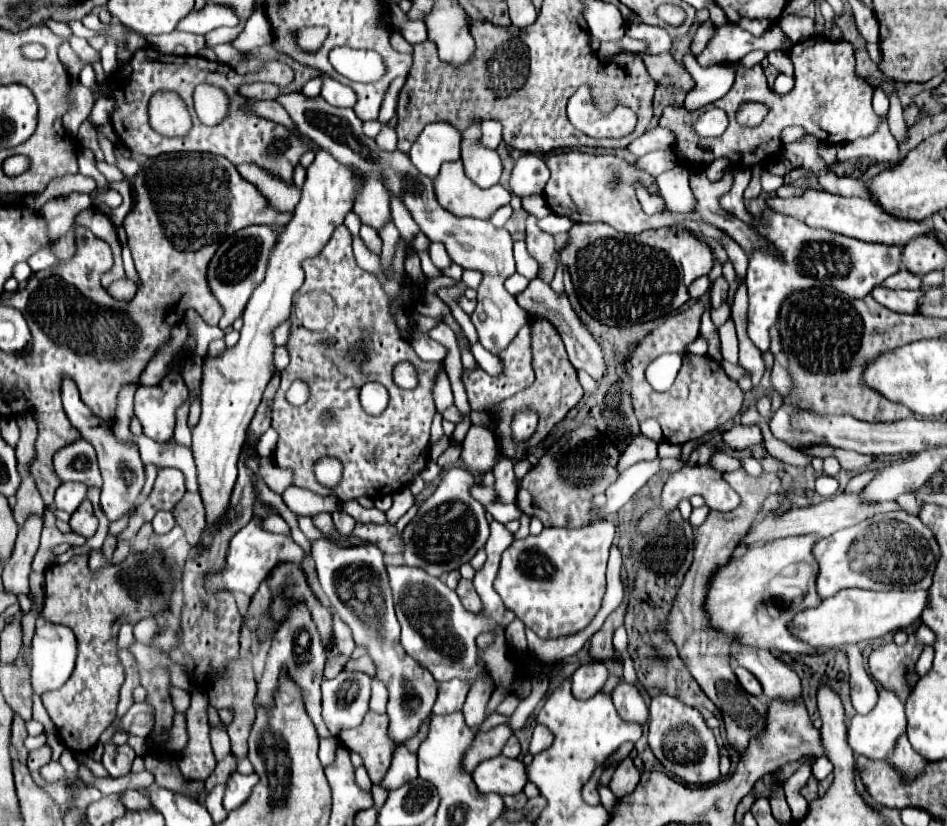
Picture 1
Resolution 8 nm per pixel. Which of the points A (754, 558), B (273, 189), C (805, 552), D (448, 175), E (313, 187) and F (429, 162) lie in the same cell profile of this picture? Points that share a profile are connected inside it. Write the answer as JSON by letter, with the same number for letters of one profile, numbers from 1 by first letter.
{"A":1,"B":2,"C":1,"D":3,"E":4,"F":5}

